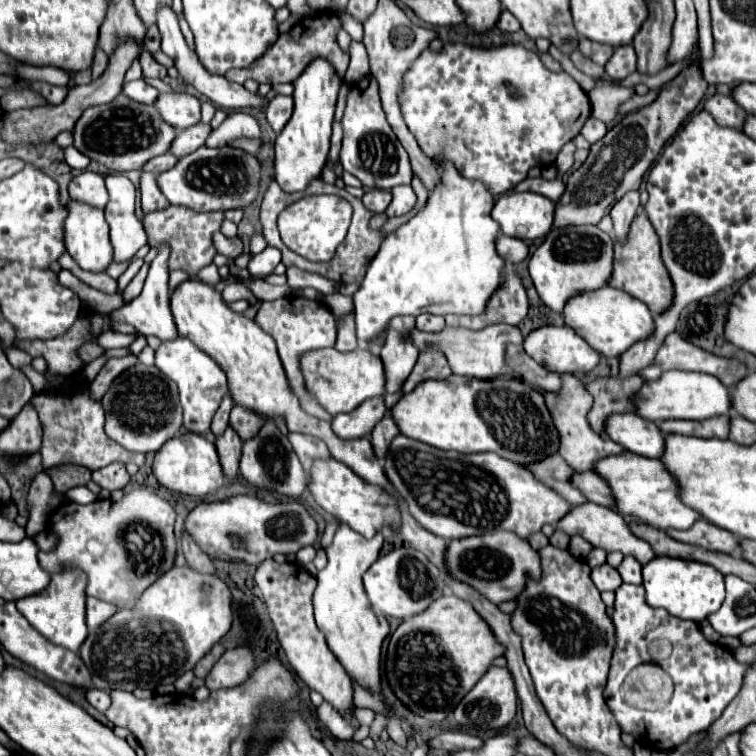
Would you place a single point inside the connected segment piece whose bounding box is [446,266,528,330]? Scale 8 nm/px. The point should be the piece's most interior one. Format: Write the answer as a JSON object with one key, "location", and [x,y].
{"location":[509,305]}

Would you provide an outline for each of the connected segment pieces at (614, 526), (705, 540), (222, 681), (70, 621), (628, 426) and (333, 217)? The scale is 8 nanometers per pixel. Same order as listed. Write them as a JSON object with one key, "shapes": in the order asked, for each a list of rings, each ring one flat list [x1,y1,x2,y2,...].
{"shapes":[[[584,502,580,506,572,506,570,512,564,516,564,520,560,520,556,524,558,530,562,530,568,536,582,536,584,540,588,540,592,546,596,548,604,548,608,552,622,552,624,556,634,556,640,564,646,564,654,558,652,548,648,548,648,542,632,536,628,524,622,520,622,516,612,510,612,508,604,508,600,504,592,504,592,502]],[[704,518,696,520,694,526,688,530,668,530,668,536,684,544,694,544,724,554,738,554,738,538,728,530,710,524]],[[246,646,226,650,206,678,206,688,232,688,242,684,254,670,254,652]],[[62,568,62,572,50,576,48,588,44,588,36,596,26,596,16,602,16,608,24,618,50,642,64,646,72,652,80,650,80,644,86,640,86,620,84,620,84,606,86,606,86,574,80,568]],[[632,412,608,416,604,434,638,456,658,458,664,452,664,434,660,428,652,420,644,420]],[[306,196,286,208,278,218,278,228,284,244,312,262,326,262,334,256,336,246,344,240,350,224,352,208,340,196]]]}

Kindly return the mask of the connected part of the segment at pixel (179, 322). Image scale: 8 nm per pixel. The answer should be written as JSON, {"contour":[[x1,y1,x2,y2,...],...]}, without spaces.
{"contour":[[194,278,182,282,172,292,170,304,172,304,174,322,178,326,178,334,182,338,188,338,192,344,196,344,202,352,206,352,212,360,216,360,216,364,220,364,220,368,226,372,228,394,234,404,248,408,266,420,274,420,276,416,284,418,290,432,312,434,324,440,332,456,344,462,348,468,352,468,360,478,378,484,386,490,392,490,388,478,384,476,384,468,378,462,378,458,374,458,372,444,366,436,354,440,342,440,334,434,330,422,322,422,300,408,300,402,292,392,282,362,278,358,276,342,254,320,248,320,244,314,232,312,222,300,220,292]]}

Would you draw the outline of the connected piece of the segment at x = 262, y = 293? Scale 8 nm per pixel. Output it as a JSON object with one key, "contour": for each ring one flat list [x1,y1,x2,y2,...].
{"contour":[[256,278,254,282,250,284,244,284,258,300,276,300,276,298,284,298,288,294,292,294,292,288,288,284,284,286,274,286,274,284,268,284,266,280,260,280]]}

